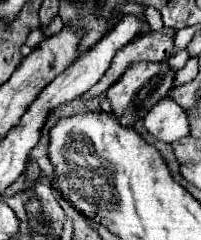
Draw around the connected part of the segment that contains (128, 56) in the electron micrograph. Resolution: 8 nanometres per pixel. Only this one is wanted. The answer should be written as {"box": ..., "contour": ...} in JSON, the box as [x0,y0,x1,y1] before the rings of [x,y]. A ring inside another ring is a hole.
{"box":[86,28,176,98],"contour":[[[162,28],[162,30],[150,30],[144,36],[138,36],[136,40],[132,40],[130,44],[126,44],[112,60],[112,66],[108,68],[108,72],[100,78],[98,84],[94,84],[86,98],[94,98],[102,92],[106,92],[114,82],[120,80],[120,76],[124,74],[124,70],[134,64],[134,62],[160,62],[164,58],[168,58],[174,50],[174,38],[176,38],[176,30],[174,28]]]}

